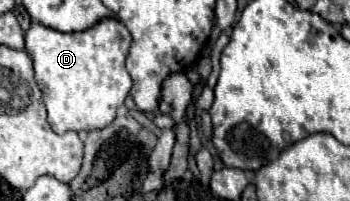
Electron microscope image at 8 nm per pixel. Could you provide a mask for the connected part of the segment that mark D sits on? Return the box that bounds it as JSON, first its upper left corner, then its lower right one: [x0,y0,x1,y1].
[25,19,133,133]

